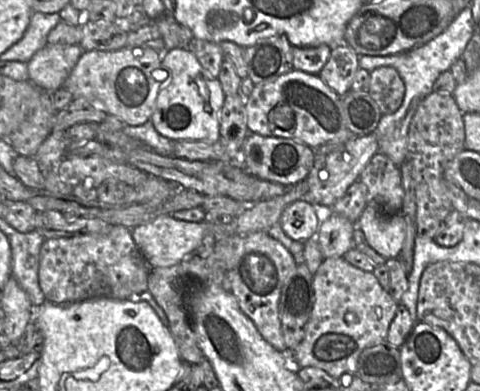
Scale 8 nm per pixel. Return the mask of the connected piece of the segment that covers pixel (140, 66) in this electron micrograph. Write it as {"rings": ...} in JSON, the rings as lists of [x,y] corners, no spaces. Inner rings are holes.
{"rings":[[[122,47],[117,50],[83,52],[63,86],[73,97],[100,100],[113,114],[129,125],[141,125],[151,119],[160,90],[170,82],[169,68],[161,60],[161,53],[152,47]]]}

